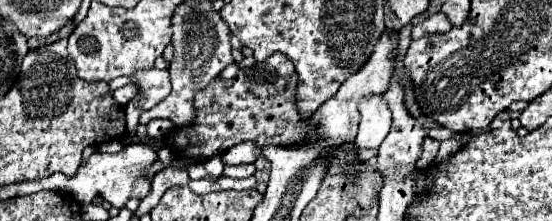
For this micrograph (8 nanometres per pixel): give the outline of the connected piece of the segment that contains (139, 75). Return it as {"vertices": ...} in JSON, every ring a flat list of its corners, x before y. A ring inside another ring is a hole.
{"vertices":[[146,69,136,71,130,77,140,93,126,105,126,129,136,131,140,113,152,109,158,101,162,101,170,93,170,75,168,71,160,69]]}

